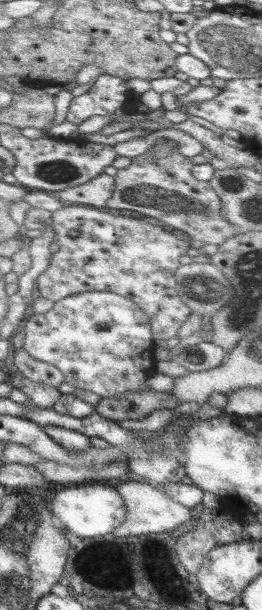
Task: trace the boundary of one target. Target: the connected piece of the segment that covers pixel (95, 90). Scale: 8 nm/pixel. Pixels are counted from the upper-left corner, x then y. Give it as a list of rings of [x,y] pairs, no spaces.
[[[98,75],[88,91],[70,101],[65,121],[78,126],[92,116],[132,111],[126,82],[115,76]]]

